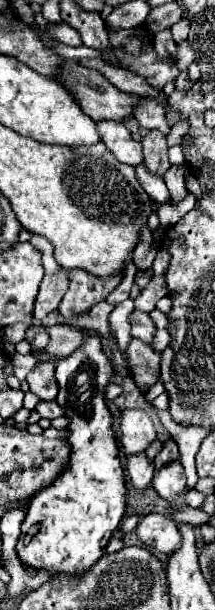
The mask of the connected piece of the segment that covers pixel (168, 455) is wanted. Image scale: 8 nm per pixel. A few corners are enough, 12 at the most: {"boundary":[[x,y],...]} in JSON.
{"boundary":[[172,440],[154,458],[156,472],[178,460],[178,448]]}

